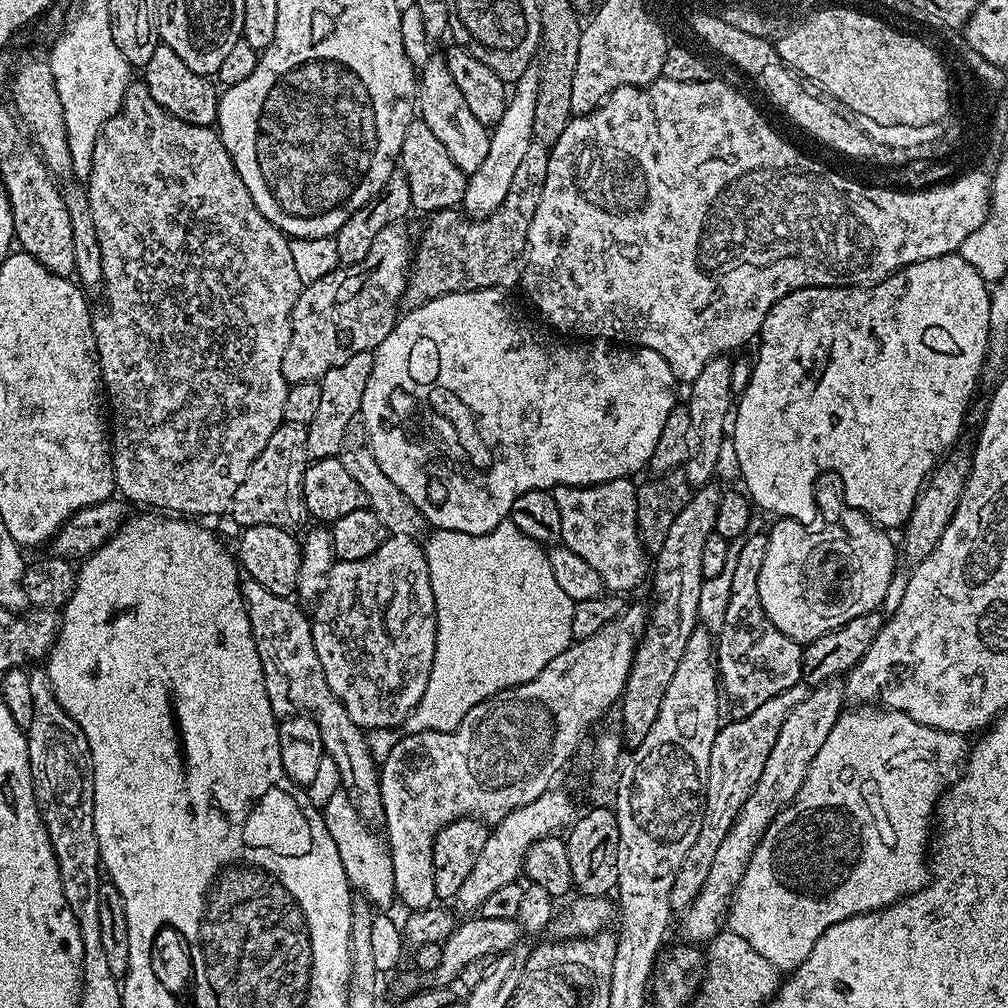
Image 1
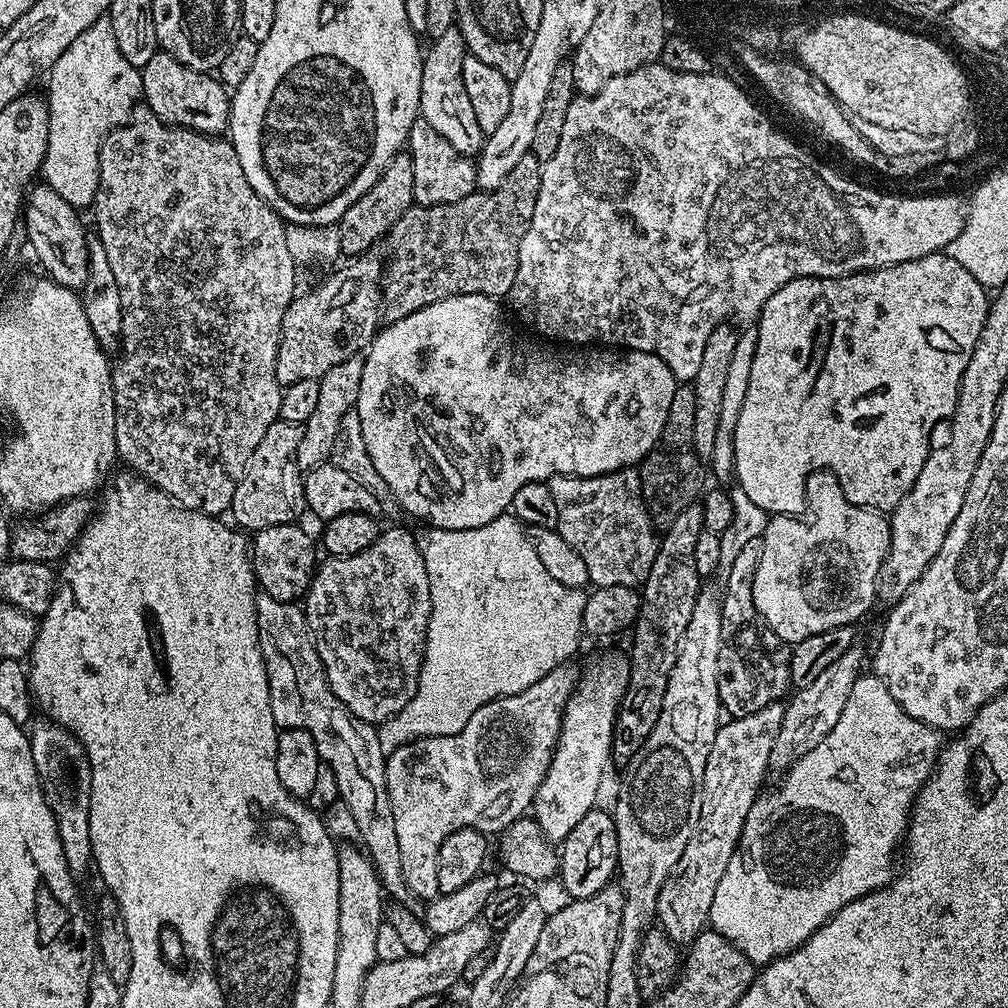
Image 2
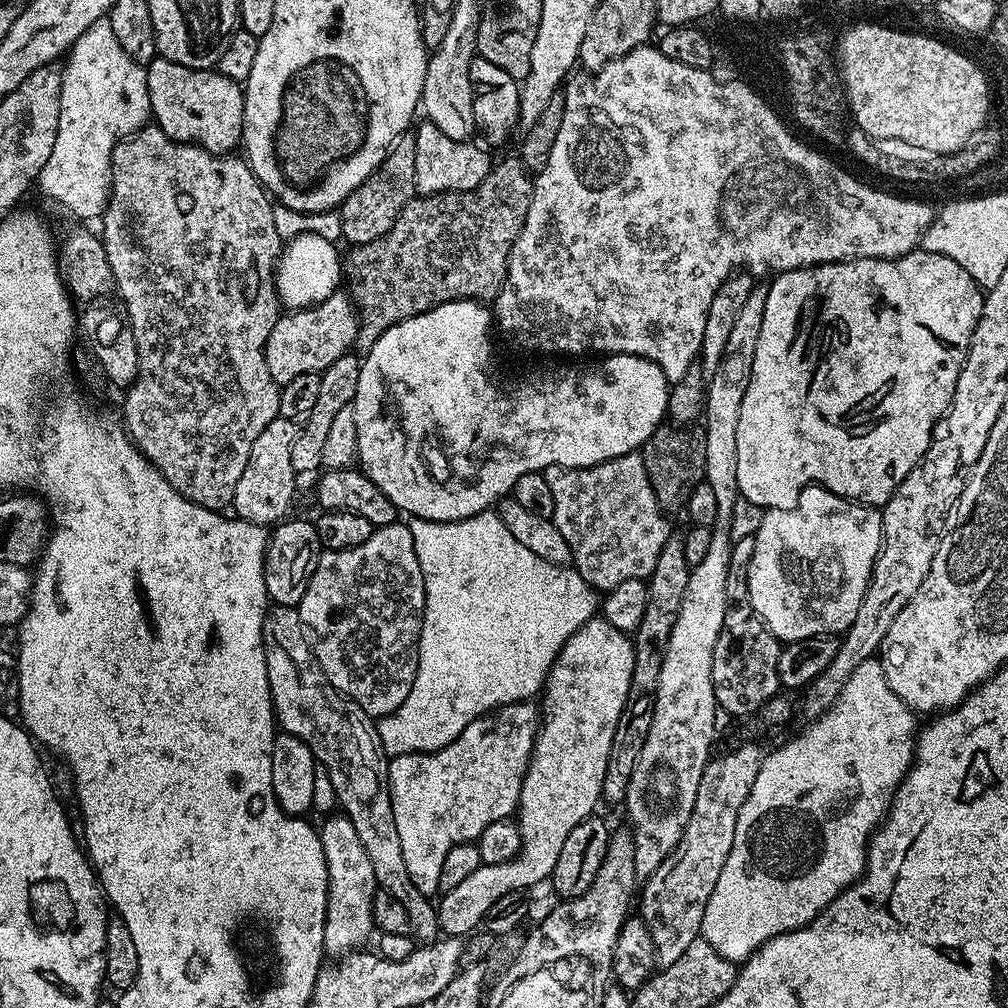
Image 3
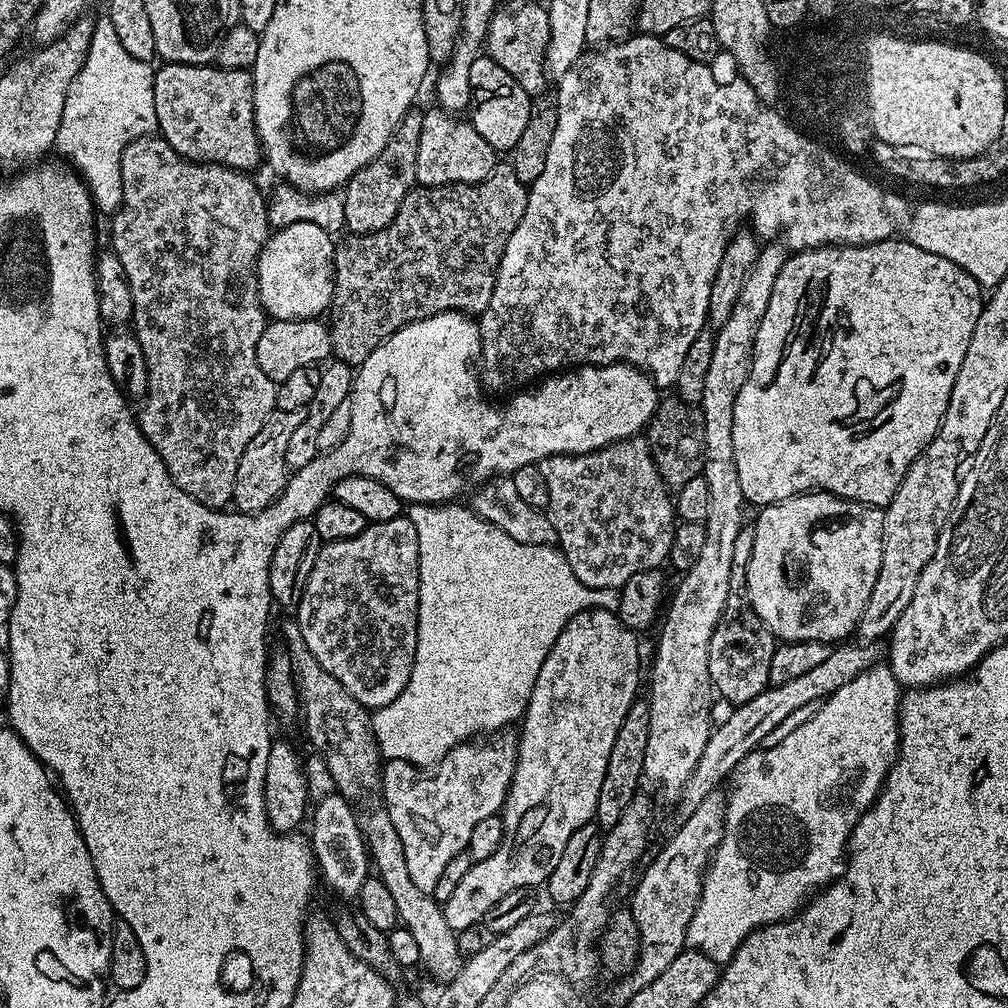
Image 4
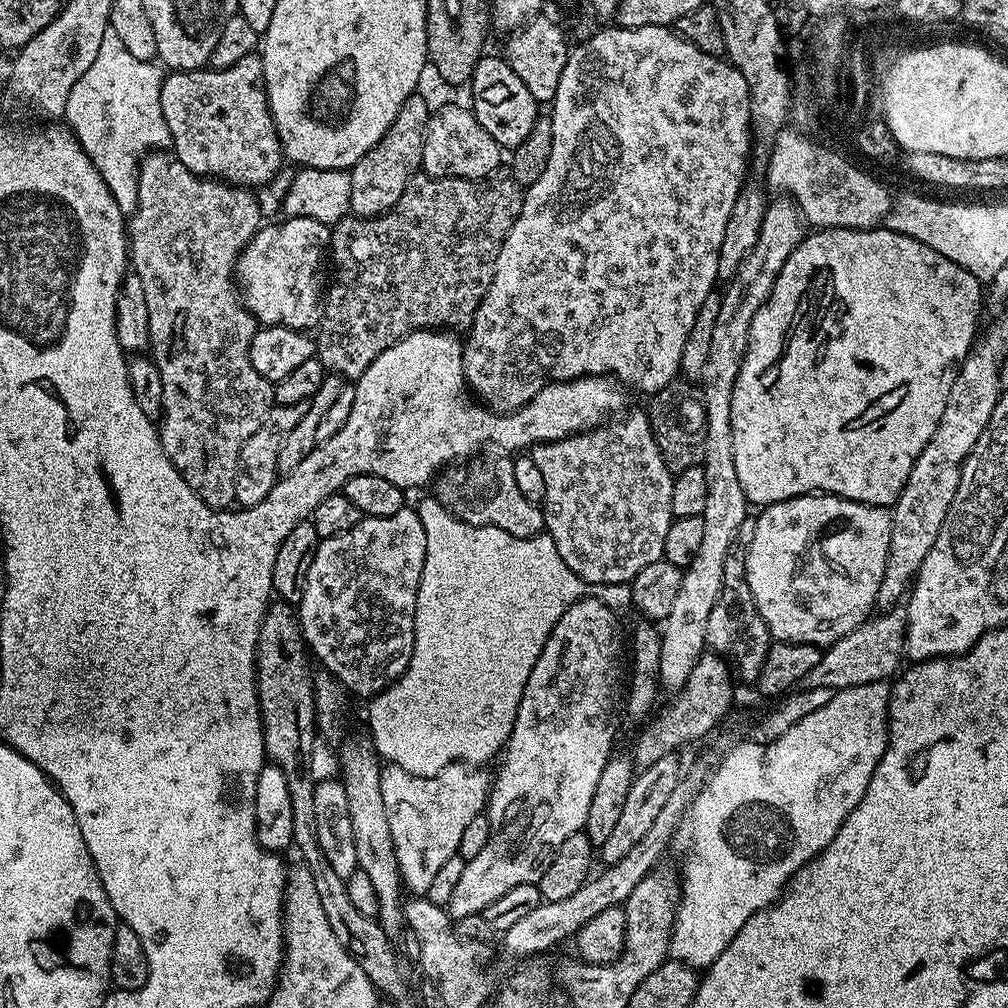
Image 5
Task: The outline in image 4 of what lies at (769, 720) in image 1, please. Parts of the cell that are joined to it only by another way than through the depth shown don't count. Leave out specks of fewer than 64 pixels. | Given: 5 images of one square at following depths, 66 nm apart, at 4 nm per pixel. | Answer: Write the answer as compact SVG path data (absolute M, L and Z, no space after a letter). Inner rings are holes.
M712 791L686 818L686 822L675 829L676 833L668 840L668 845L647 861L648 869L644 877L631 889L636 898L636 908L644 908L644 940L640 943L639 961L627 978L621 979L616 988L617 1001L623 1002L632 997L632 993L642 990L678 954L685 951L690 918L700 905L700 895L704 885L704 873L708 871L714 849L720 845L724 833L725 801L719 791Z

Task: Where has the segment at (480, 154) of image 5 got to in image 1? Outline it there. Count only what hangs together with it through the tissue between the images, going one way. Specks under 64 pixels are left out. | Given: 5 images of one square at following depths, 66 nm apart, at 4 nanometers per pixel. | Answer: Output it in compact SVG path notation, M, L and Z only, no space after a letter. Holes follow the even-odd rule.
M414 118L410 126L406 126L398 168L404 173L406 182L410 182L410 202L417 213L431 214L463 205L468 176L458 170L458 166L454 166L454 158L450 158L446 146L438 142L438 137L431 132L430 126L426 126L424 120Z

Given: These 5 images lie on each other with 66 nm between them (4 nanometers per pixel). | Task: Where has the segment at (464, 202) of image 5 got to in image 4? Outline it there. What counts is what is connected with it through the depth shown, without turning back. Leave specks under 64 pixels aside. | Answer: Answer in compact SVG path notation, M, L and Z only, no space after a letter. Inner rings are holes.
M500 162L493 168L491 174L477 184L443 184L433 188L417 186L408 191L406 198L402 198L402 206L398 206L398 214L394 214L394 222L377 232L371 232L365 236L345 235L344 241L336 244L336 309L330 319L330 331L332 334L332 356L337 360L353 366L364 366L369 363L374 350L380 344L391 341L392 335L400 328L412 324L415 320L425 320L434 314L443 312L463 312L465 314L479 314L486 310L490 302L490 294L494 294L496 275L500 269L500 259L506 250L506 242L510 242L510 234L522 222L526 214L526 202L528 201L528 188L514 174L511 163Z

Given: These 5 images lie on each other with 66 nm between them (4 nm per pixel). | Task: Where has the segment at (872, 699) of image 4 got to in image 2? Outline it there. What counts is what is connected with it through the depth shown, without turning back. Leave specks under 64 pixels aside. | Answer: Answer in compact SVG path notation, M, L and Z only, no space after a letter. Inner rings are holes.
M860 675L854 682L854 690L850 690L850 698L846 701L846 706L834 725L834 730L830 730L830 734L826 734L826 738L822 738L822 742L818 742L814 750L810 750L805 756L795 760L791 768L783 773L781 780L784 781L780 784L780 793L770 797L765 808L764 800L760 798L756 799L754 806L750 806L750 814L744 820L744 829L740 835L740 846L734 850L730 858L730 866L726 866L726 874L722 874L722 882L718 882L718 890L714 890L714 902L710 906L708 915L711 931L722 934L722 938L738 946L738 950L742 950L742 954L750 958L753 966L763 966L804 945L831 916L838 914L838 910L842 910L842 906L862 898L867 892L876 892L879 888L885 888L891 884L894 879L892 855L895 854L896 847L899 844L901 847L905 839L908 817L912 815L912 806L921 788L935 769L941 747L941 733L929 724L910 718L910 714L906 714L906 710L902 710L902 706L894 702L890 690L879 676Z

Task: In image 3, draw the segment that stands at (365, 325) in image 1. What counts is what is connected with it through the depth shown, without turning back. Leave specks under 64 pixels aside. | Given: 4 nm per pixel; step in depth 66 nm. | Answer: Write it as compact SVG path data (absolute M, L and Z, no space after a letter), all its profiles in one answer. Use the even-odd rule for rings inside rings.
M337 290L307 308L285 311L274 330L270 330L270 338L264 347L270 378L283 386L298 378L298 374L324 372L331 364L338 362L338 358L349 355L359 329L358 309L351 295L344 290Z

